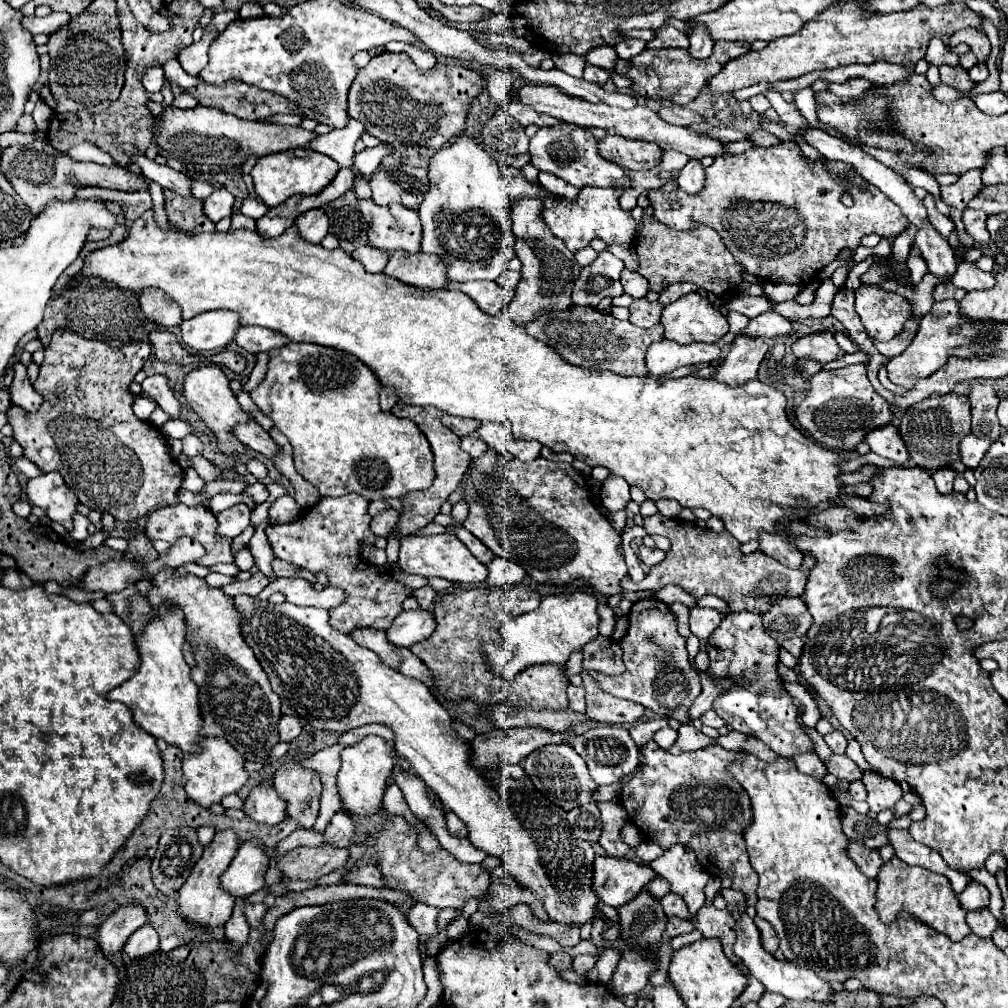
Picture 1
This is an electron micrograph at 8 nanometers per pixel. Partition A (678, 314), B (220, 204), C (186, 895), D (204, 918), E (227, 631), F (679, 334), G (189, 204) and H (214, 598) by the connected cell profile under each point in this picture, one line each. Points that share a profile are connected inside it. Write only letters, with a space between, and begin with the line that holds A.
A F
B
C D
E H
G

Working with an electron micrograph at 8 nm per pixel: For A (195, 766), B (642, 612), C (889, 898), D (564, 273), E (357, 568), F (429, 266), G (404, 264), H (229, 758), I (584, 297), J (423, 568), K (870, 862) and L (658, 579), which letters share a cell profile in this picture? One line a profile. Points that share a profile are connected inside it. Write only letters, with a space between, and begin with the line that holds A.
A H
B
C
D
E
F G
I
J
K
L

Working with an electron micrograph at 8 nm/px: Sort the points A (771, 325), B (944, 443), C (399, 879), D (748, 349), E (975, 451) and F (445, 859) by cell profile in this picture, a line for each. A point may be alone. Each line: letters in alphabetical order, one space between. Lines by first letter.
A
B
C F
D
E

